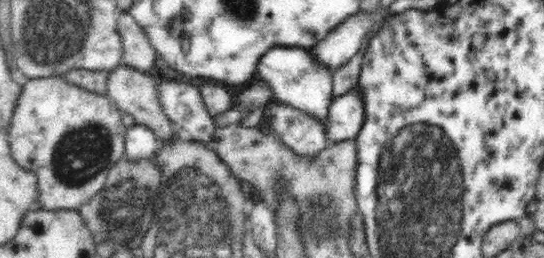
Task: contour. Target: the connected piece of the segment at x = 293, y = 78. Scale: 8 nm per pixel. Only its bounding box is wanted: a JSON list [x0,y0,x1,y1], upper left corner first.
[257,47,333,130]

